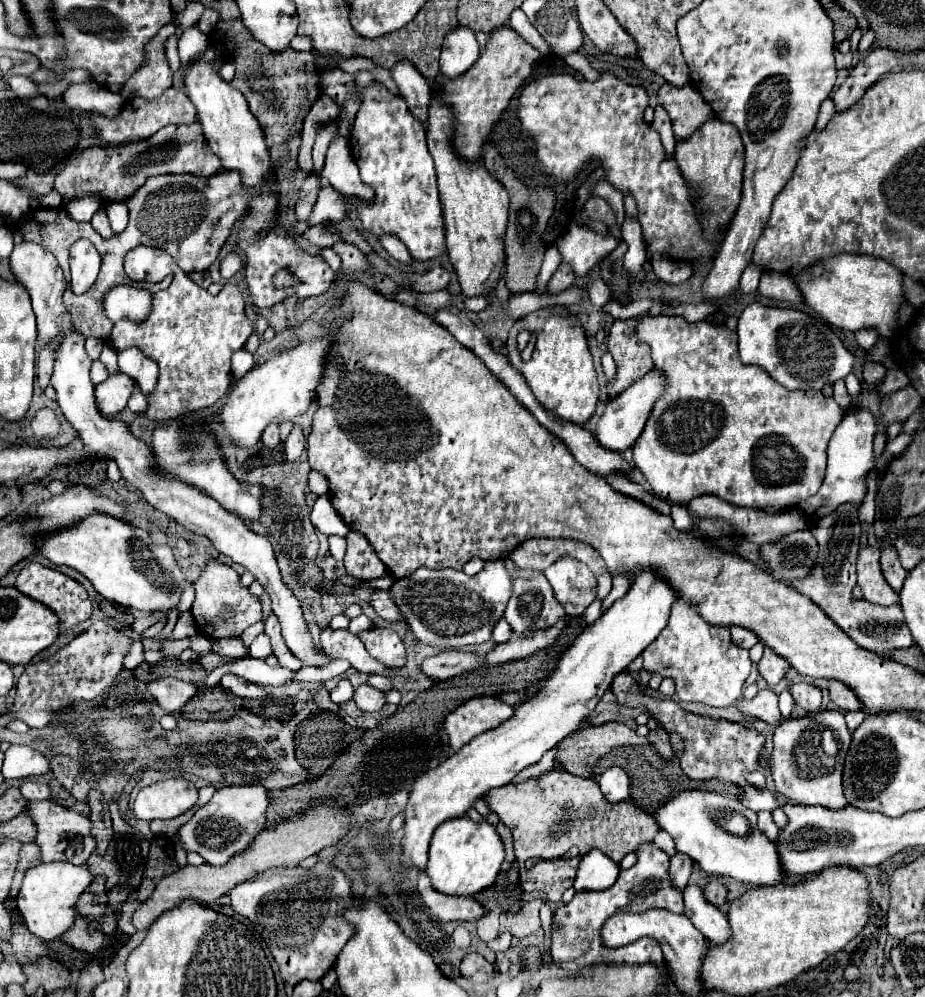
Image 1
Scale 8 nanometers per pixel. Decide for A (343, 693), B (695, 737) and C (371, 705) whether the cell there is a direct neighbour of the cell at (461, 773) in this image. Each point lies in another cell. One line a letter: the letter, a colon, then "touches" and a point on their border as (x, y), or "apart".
A: apart
B: touches (614, 676)
C: apart

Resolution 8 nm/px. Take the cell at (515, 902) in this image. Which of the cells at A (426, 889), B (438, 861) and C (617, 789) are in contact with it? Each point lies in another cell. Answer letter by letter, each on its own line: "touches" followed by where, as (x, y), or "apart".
A: touches (480, 903)
B: touches (488, 886)
C: apart

